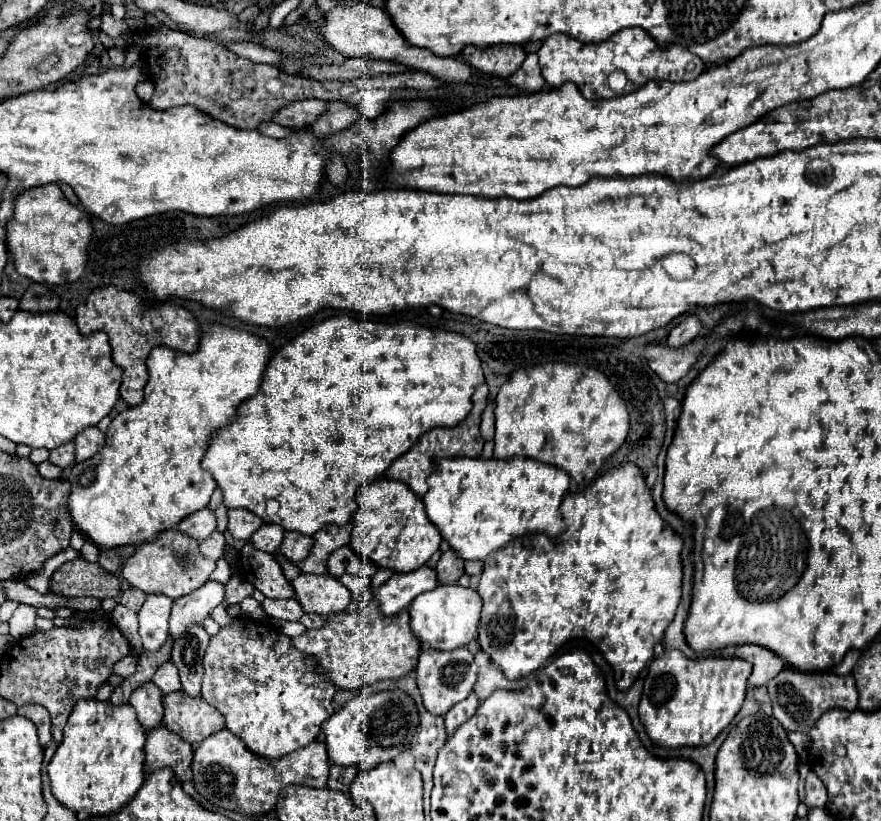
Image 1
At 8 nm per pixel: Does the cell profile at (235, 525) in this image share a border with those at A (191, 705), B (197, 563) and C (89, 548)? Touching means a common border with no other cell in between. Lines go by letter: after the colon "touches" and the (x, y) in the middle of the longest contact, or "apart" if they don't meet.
A: apart
B: apart
C: apart

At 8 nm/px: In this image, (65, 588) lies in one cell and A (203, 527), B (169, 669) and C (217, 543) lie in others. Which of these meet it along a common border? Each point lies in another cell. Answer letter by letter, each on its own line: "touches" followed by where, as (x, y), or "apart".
A: apart
B: apart
C: apart

